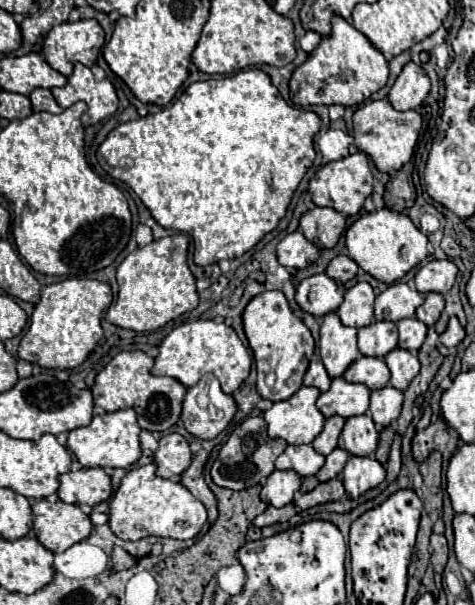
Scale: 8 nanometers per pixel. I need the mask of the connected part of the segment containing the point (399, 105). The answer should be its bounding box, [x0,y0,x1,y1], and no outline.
[389,61,429,111]

